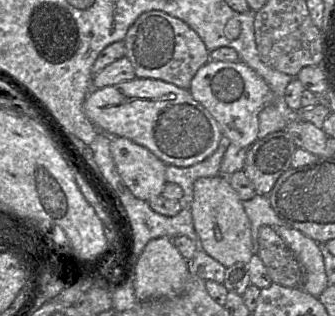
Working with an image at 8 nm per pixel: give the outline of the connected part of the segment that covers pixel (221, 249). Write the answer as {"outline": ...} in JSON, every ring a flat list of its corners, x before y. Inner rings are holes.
{"outline":[[228,176,199,178,193,185,193,199,190,204,194,229,198,236,199,248,224,267,235,263,249,263,252,252,251,223,243,208,241,199,229,183]]}

